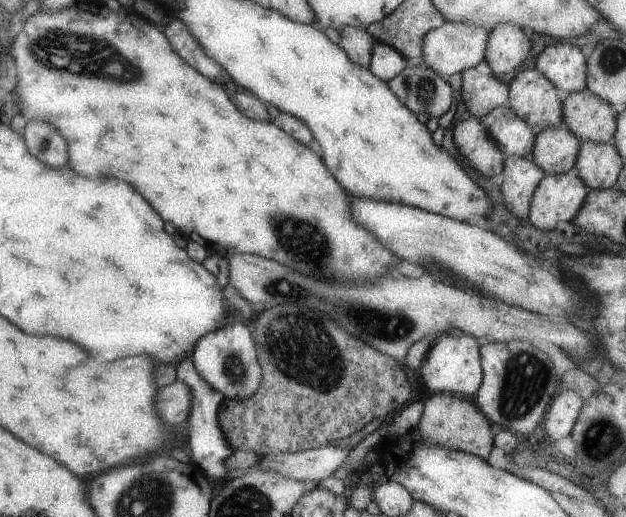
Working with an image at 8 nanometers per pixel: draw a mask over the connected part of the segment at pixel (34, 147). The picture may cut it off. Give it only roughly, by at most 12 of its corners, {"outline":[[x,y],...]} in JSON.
{"outline":[[27,121],[27,152],[45,166],[67,165],[66,142],[48,122]]}

